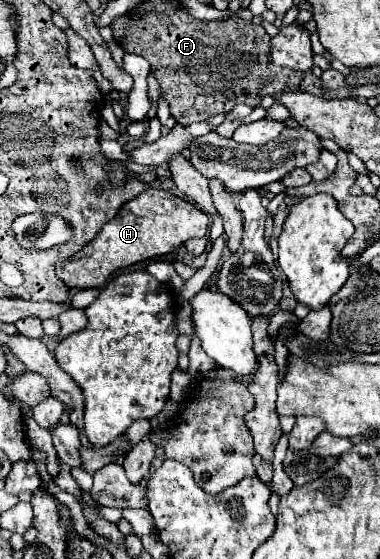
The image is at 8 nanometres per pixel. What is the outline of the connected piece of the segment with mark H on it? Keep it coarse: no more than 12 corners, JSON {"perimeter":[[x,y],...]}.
{"perimeter":[[150,187],[56,263],[66,287],[122,267],[208,233],[208,215]]}

